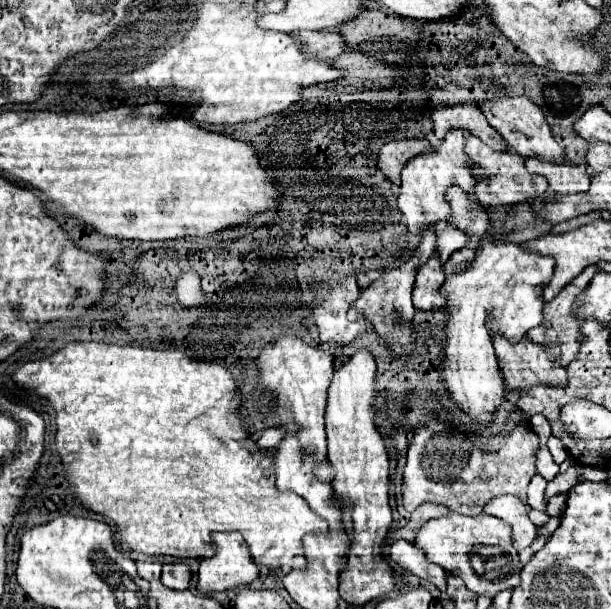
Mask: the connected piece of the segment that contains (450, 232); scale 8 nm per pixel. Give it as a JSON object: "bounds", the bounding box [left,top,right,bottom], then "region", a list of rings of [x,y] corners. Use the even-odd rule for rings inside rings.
{"bounds":[436,222,468,262],"region":[[[450,222],[444,224],[444,228],[436,228],[436,256],[440,262],[446,262],[452,252],[462,250],[468,246],[468,236],[464,230],[458,230]]]}

